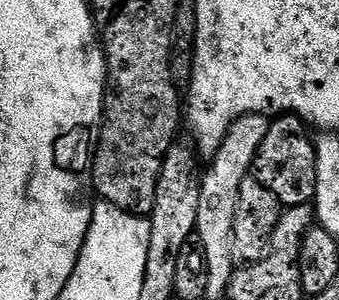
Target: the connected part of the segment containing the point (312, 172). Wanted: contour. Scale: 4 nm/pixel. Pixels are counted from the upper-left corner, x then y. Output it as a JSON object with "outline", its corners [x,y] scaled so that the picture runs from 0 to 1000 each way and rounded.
{"outline":[[[826,380],[796,400],[782,470],[764,477],[764,503],[752,513],[746,593],[782,617],[823,663],[838,693],[900,690],[929,660],[935,617],[935,537],[929,533],[929,480],[920,453],[906,453],[909,413],[876,383]]]}

